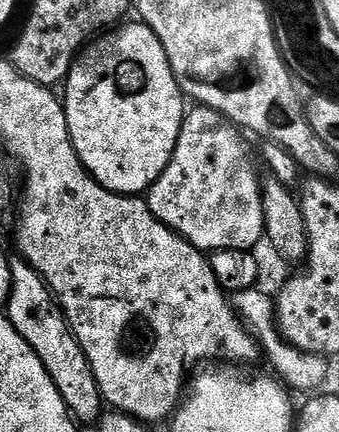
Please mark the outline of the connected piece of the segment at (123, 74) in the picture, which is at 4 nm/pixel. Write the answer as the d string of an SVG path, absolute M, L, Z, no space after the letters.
M143 24L135 25L136 26L121 25L119 28L97 37L95 41L73 61L72 70L68 73L67 79L62 86L62 91L64 90L64 94L62 93L62 101L64 103L64 111L66 112L68 135L74 144L74 152L78 152L82 164L88 169L89 174L95 178L98 184L102 184L107 190L113 190L115 194L127 194L129 196L143 195L145 191L158 180L158 176L162 176L162 172L170 164L172 153L176 150L176 141L178 140L180 129L186 119L186 112L184 112L184 102L186 103L186 98L182 93L181 83L178 81L176 73L170 68L170 60L162 48L158 36L154 36L154 32L149 26Z

